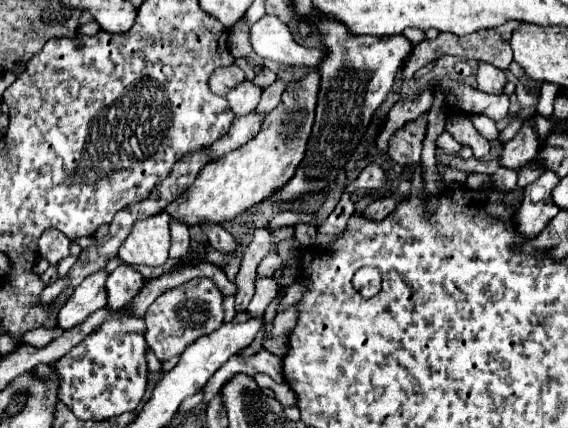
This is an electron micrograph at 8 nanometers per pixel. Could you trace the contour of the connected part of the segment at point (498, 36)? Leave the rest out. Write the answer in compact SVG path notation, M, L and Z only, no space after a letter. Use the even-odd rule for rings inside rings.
M508 22L508 24L502 24L500 28L494 28L494 30L488 30L488 32L474 32L472 36L464 36L462 40L460 40L458 36L448 34L448 32L440 32L434 40L428 40L428 38L426 38L424 42L420 42L420 44L414 48L414 52L412 52L410 60L406 62L402 74L404 74L404 78L410 78L410 76L414 76L414 72L416 72L418 68L422 68L424 64L436 60L436 56L442 56L442 54L452 54L452 56L458 56L458 58L464 58L464 60L488 62L488 64L498 66L500 70L508 70L510 60L512 60L510 36L512 36L512 32L514 32L518 26L520 26L520 22Z

